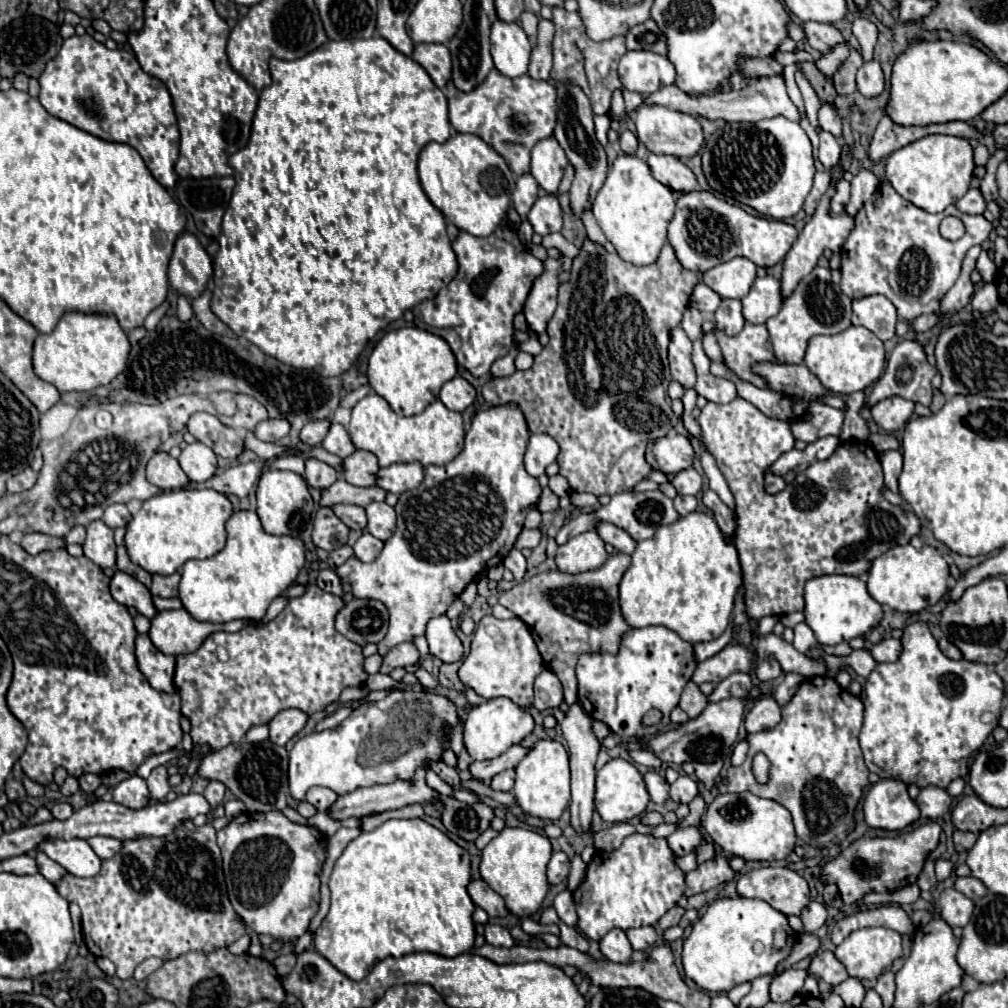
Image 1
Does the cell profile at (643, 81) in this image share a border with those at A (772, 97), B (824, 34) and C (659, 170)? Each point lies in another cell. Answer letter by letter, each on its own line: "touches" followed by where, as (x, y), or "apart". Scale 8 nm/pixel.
A: touches (659, 89)
B: apart
C: apart

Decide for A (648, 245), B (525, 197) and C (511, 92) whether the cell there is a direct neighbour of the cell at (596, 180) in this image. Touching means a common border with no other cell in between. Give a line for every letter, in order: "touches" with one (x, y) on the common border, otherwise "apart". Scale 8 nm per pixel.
A: touches (601, 186)
B: apart
C: touches (555, 107)

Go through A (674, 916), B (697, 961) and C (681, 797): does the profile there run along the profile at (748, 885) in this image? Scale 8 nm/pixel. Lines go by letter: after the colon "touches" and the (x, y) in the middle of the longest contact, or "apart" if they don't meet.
A: apart
B: touches (766, 902)
C: apart

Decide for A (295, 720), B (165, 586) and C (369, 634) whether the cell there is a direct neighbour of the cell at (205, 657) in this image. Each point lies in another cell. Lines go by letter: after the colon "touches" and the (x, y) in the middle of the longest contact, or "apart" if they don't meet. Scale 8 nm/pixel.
A: touches (286, 709)
B: apart
C: touches (342, 633)

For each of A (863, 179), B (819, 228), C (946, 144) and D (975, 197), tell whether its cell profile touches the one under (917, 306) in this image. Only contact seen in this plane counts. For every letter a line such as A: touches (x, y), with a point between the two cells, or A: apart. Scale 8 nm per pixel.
A: touches (870, 197)
B: touches (849, 233)
C: touches (913, 203)
D: touches (966, 213)

